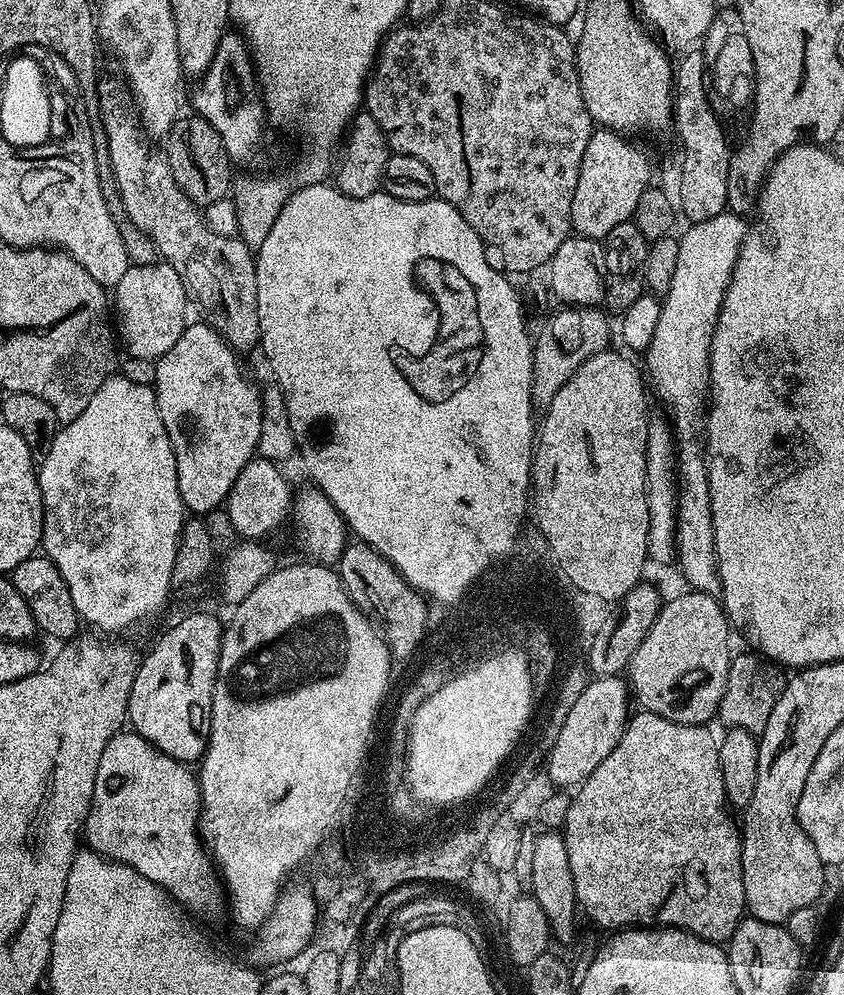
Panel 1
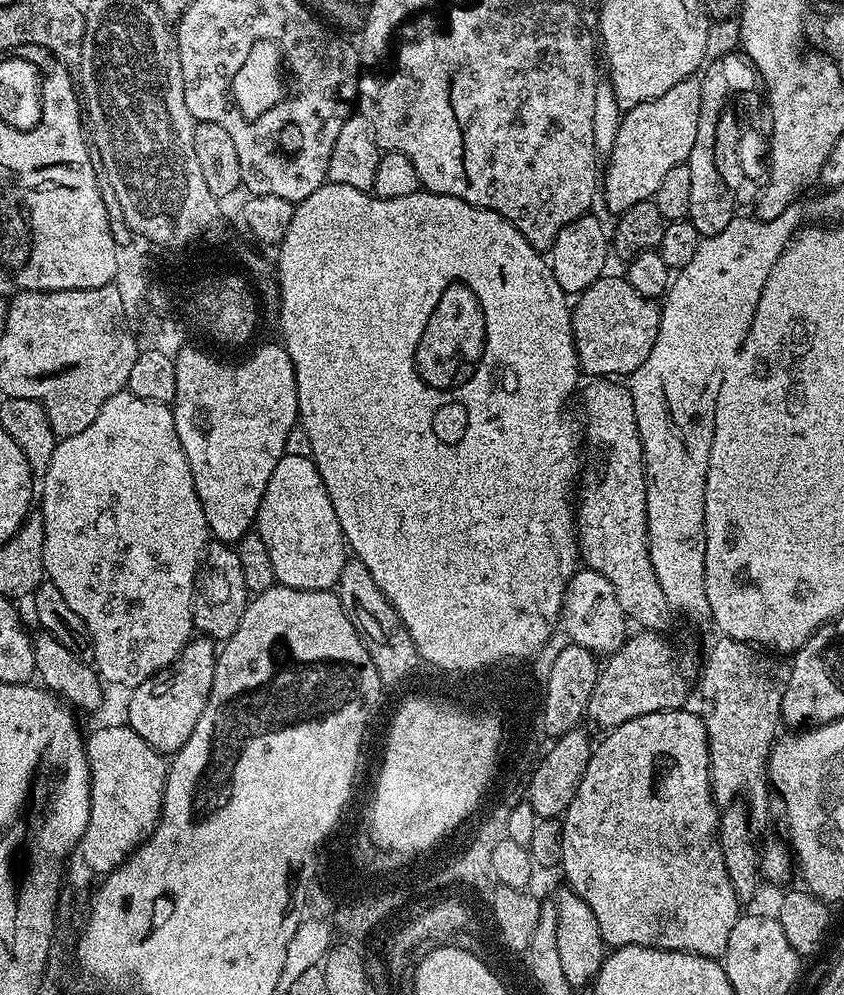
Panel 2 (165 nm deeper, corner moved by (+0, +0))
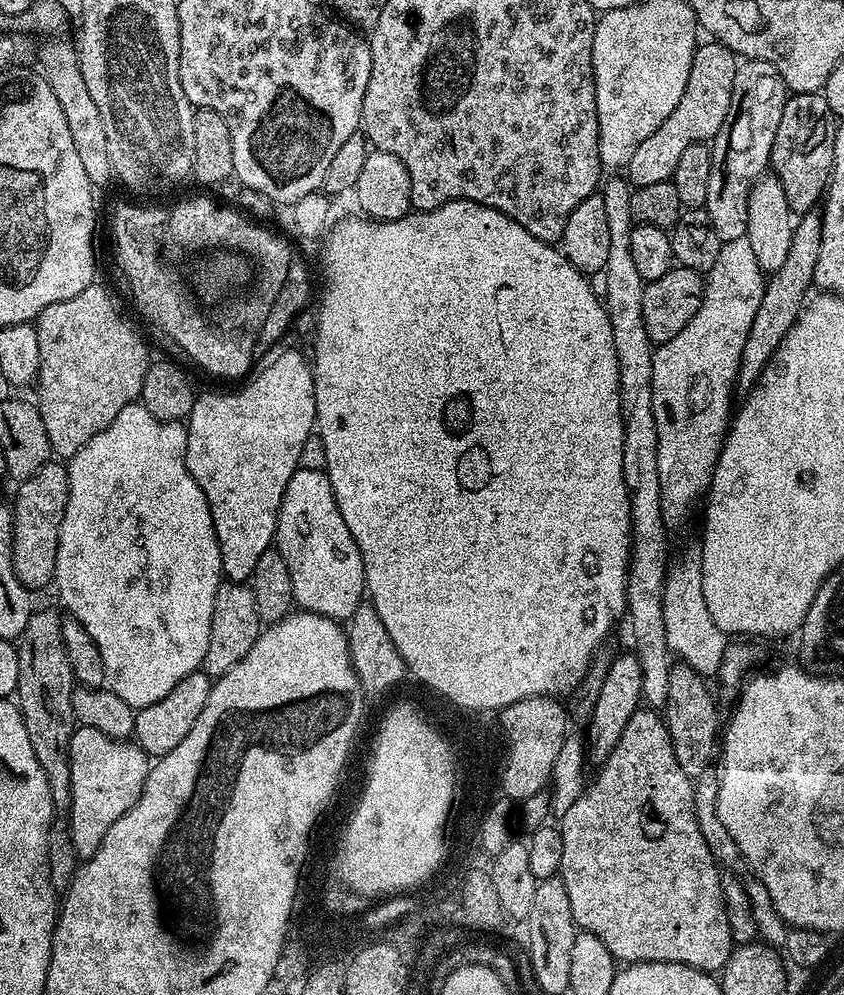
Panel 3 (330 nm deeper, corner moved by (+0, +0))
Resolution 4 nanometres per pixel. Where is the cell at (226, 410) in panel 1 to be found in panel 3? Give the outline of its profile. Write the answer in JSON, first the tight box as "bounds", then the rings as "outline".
{"bounds":[186,352,316,584],"outline":[[[284,352],[273,364],[266,365],[254,376],[240,386],[245,388],[237,392],[201,391],[186,421],[186,466],[194,482],[202,486],[202,494],[206,494],[210,518],[214,518],[218,550],[222,554],[222,570],[224,576],[234,584],[251,581],[258,558],[262,558],[262,554],[273,547],[278,510],[282,506],[286,486],[300,467],[300,455],[306,438],[313,436],[316,427],[314,378],[307,355]]]}

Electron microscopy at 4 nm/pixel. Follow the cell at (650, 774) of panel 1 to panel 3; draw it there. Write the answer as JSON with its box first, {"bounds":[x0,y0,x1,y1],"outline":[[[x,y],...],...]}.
{"bounds":[558,706,733,974],"outline":[[[648,706],[636,709],[630,722],[626,722],[626,730],[622,730],[622,738],[618,738],[618,746],[614,746],[612,753],[599,765],[596,777],[591,777],[584,792],[566,810],[564,816],[559,817],[558,827],[562,838],[562,862],[560,863],[559,878],[566,888],[566,898],[570,900],[570,914],[574,918],[577,929],[589,932],[599,938],[606,950],[625,965],[645,964],[646,962],[662,962],[663,964],[685,964],[697,968],[699,972],[709,974],[719,973],[729,958],[732,957],[733,943],[730,934],[730,924],[726,922],[724,913],[724,899],[722,898],[722,869],[710,854],[710,846],[706,846],[706,838],[702,838],[702,830],[698,830],[698,818],[694,814],[692,794],[693,781],[686,774],[682,774],[682,766],[678,766],[678,758],[674,758],[674,746],[664,725],[664,717],[659,711]]]}

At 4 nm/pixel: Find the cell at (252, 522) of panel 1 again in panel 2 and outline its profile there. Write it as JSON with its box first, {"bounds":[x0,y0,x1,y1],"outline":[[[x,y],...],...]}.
{"bounds":[254,454,346,590],"outline":[[[286,454],[274,466],[258,506],[254,530],[266,542],[276,584],[294,590],[335,589],[346,559],[346,541],[338,514],[334,514],[334,502],[330,502],[322,474],[318,474],[311,456],[298,458]]]}

